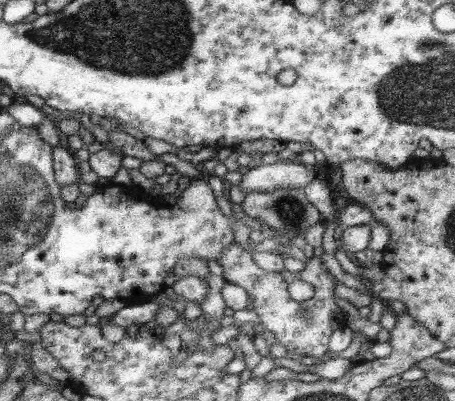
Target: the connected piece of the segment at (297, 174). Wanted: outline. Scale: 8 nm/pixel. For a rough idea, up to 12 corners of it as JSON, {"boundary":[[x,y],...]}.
{"boundary":[[296,161],[261,163],[242,176],[246,192],[303,189],[316,174]]}

